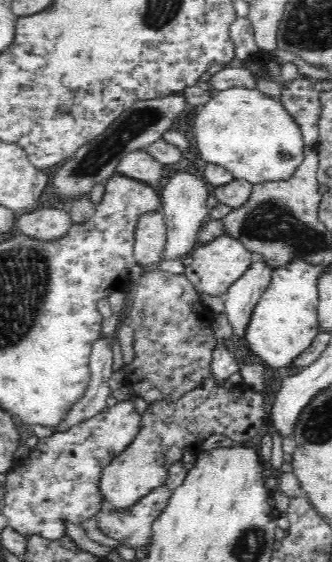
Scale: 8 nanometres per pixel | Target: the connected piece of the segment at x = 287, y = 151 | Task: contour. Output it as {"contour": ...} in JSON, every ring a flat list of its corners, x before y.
{"contour":[[227,87,227,90,213,91,211,98,207,99,201,107,195,112,193,130,193,140,195,140,195,150,199,155,199,158,203,158,205,162,213,163,214,165,222,166,232,173,235,179,245,179,251,184,270,181,271,179,286,179,290,172,300,163,302,158,302,146,305,145,301,140,300,130,298,126,290,119,289,114,279,104,279,101,273,99,271,96,265,95,257,90,245,88,245,87]]}

